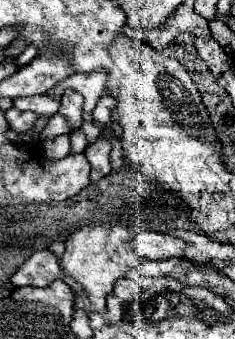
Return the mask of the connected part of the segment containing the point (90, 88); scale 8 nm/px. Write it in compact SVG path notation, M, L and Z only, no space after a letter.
M90 72L90 74L72 74L66 80L62 80L60 84L56 84L52 90L48 90L46 94L50 98L60 100L64 96L64 90L74 90L78 94L84 96L84 110L86 110L86 118L92 116L92 110L96 106L96 100L106 92L104 84L106 84L106 72Z

